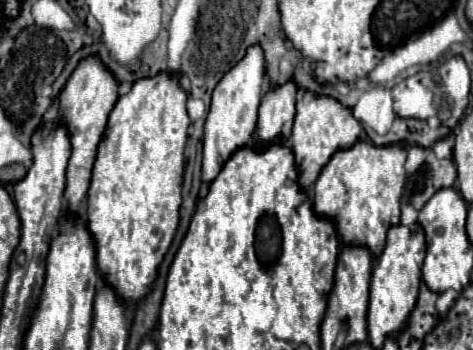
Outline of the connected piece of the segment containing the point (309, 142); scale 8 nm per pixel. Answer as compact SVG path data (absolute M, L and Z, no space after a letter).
M300 89L296 99L294 127L290 135L290 147L296 157L296 165L300 169L300 185L304 189L312 185L322 165L326 165L326 157L330 157L334 149L342 149L342 145L354 145L354 141L358 141L360 135L362 135L362 125L356 121L350 107L344 107L338 99L330 95L318 95L318 93Z

